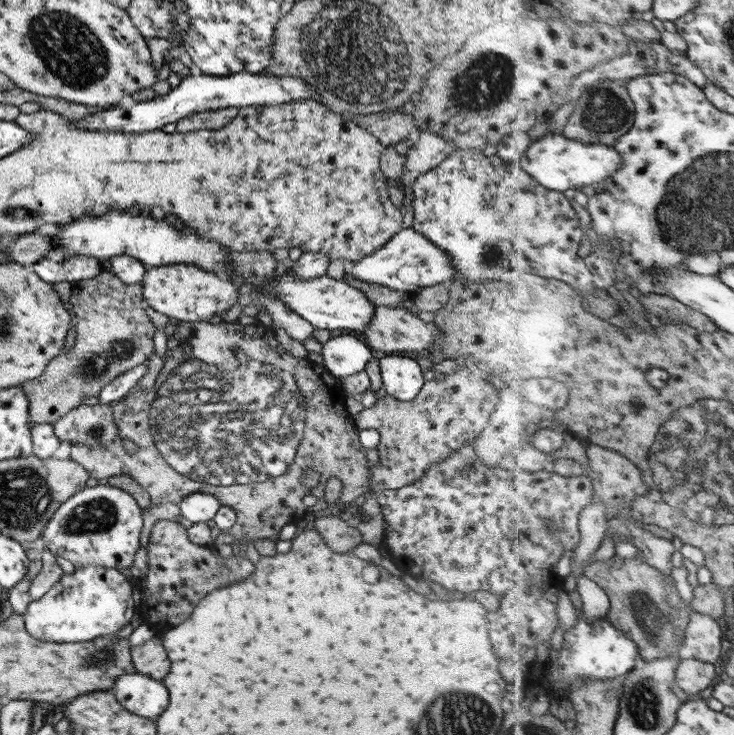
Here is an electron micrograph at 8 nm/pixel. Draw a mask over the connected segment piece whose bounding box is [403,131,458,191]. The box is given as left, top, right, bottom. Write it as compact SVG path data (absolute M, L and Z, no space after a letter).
M427 131L417 134L405 154L406 172L403 176L405 189L409 191L420 174L433 170L454 152L458 152L458 147L454 147L448 139Z

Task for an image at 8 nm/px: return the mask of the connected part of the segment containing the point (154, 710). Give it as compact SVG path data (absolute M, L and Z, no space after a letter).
M138 672L119 676L112 691L128 712L158 718L168 706L168 690L162 682Z

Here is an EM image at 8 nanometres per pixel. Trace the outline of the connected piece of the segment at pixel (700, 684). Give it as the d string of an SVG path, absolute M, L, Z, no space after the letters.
M684 659L677 672L677 685L688 694L700 694L716 680L716 666L697 659Z

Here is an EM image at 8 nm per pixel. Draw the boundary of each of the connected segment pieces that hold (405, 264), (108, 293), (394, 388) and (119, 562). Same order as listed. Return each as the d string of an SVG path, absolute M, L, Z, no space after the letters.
M412 228L402 229L382 248L354 263L349 275L358 282L382 285L403 293L415 292L422 287L438 283L449 284L454 277L454 266L446 252L438 248L420 232Z
M103 270L94 278L77 281L71 288L70 306L77 309L78 322L75 345L64 355L58 355L45 366L45 371L38 377L22 383L29 402L30 420L34 424L48 423L53 425L60 416L82 405L86 397L98 396L102 387L109 385L114 378L132 370L140 363L144 364L154 353L152 338L157 330L150 316L146 315L141 283L126 284L111 271Z
M386 354L379 360L382 387L400 402L412 402L424 386L421 366L414 355Z
M105 482L94 487L86 487L71 496L65 503L56 509L50 517L41 535L32 542L22 541L23 549L29 548L34 552L44 552L48 548L52 554L65 558L71 564L71 568L81 566L105 566L106 568L118 568L126 570L133 565L134 556L140 550L140 534L142 534L142 508L138 506L136 499L128 490L110 486Z

